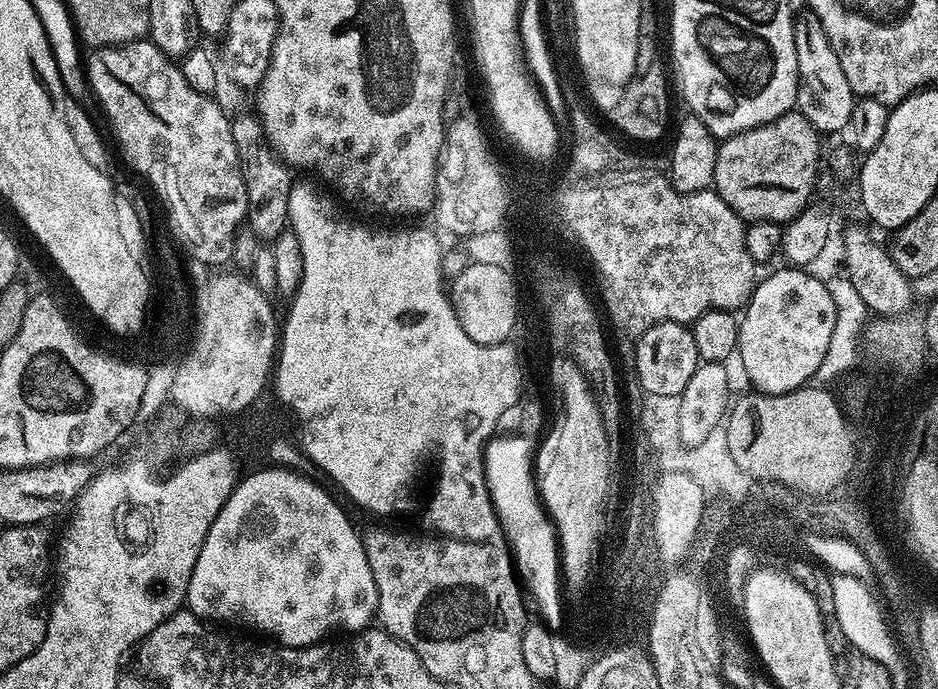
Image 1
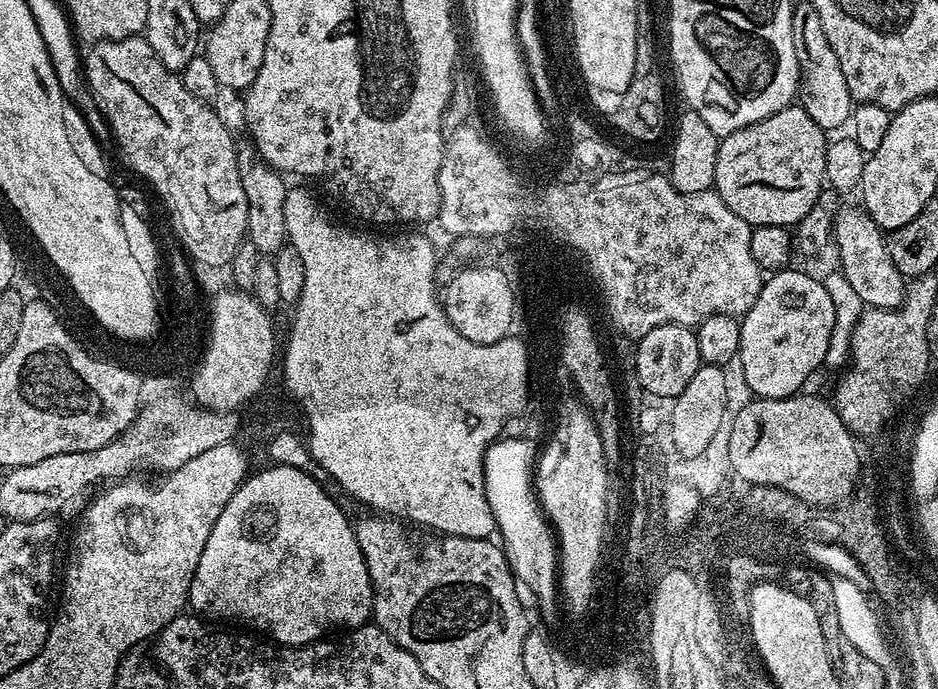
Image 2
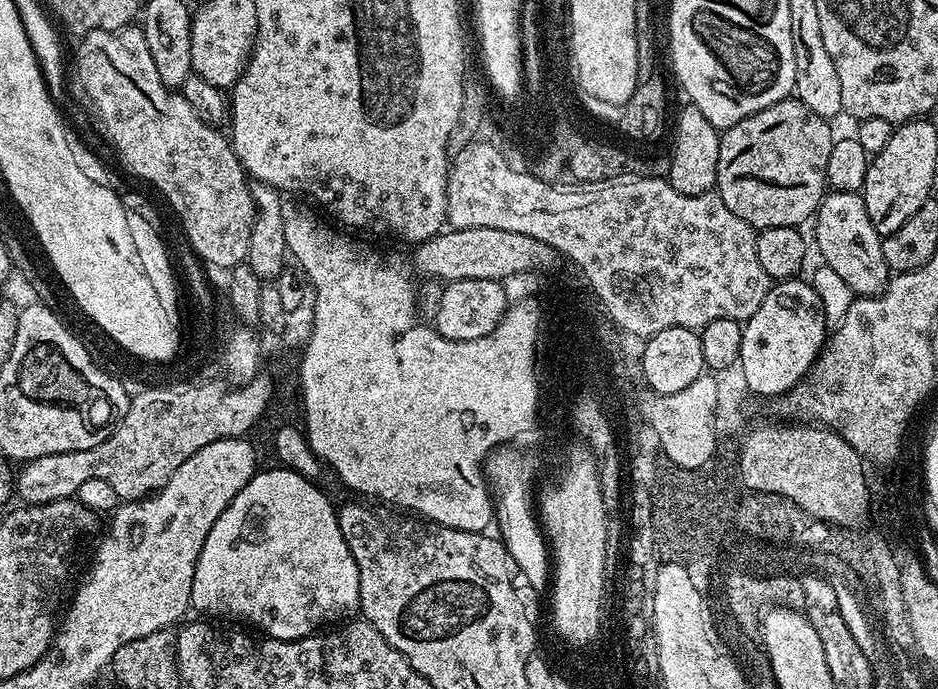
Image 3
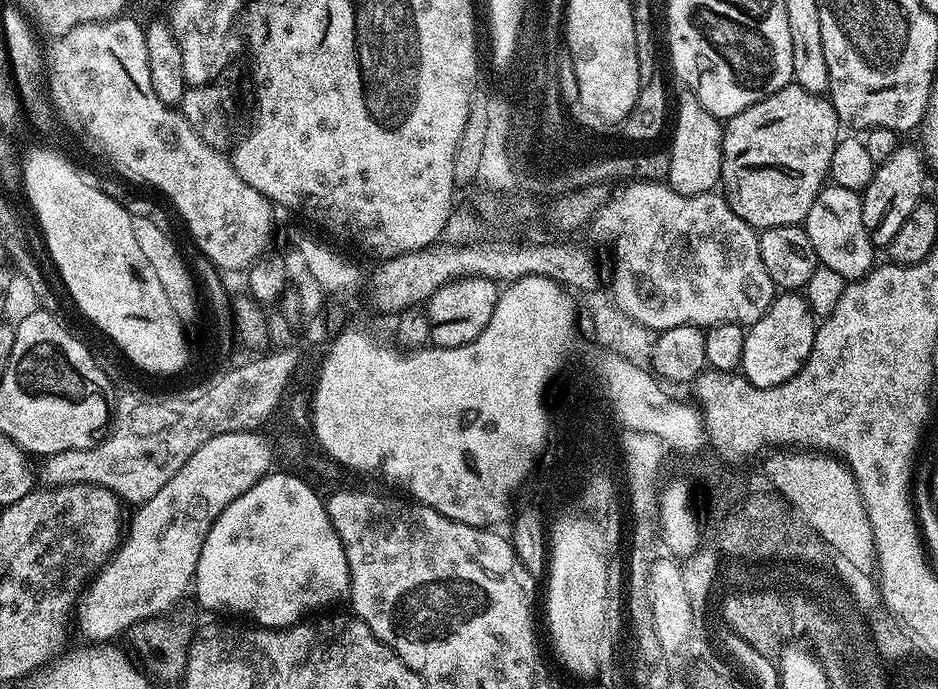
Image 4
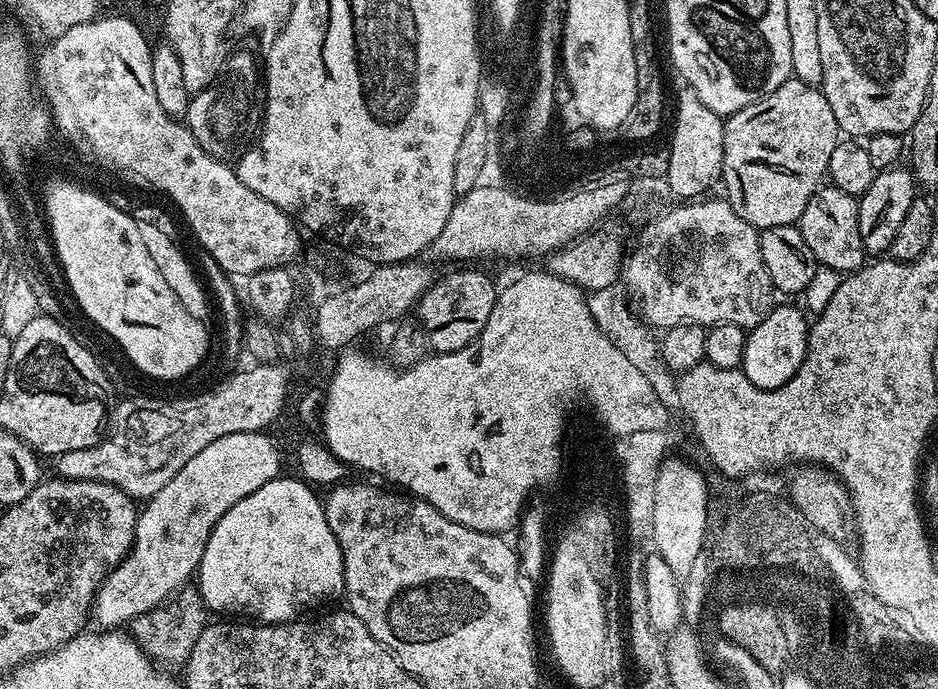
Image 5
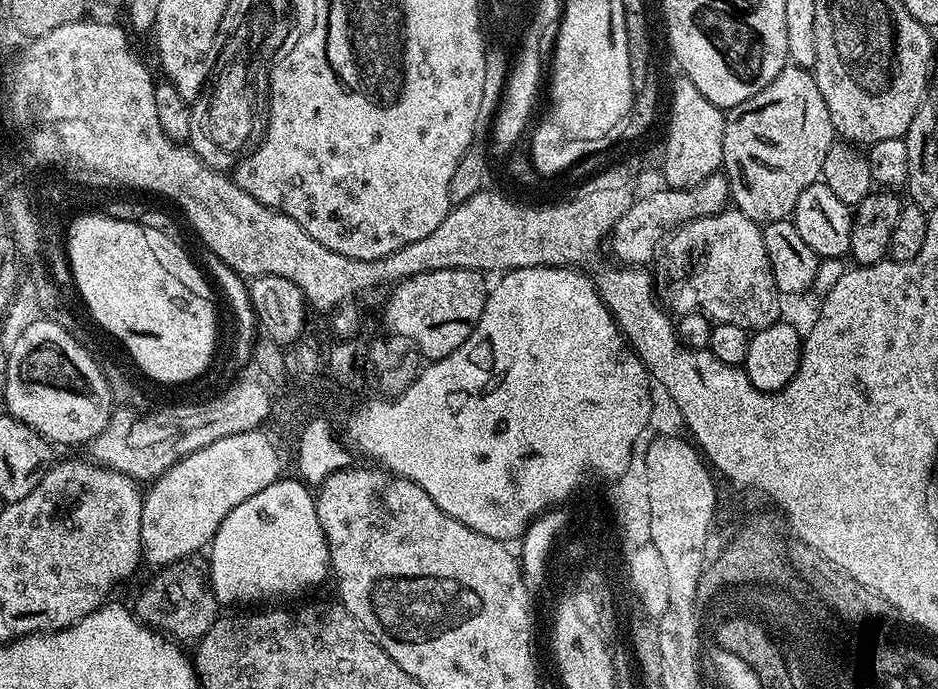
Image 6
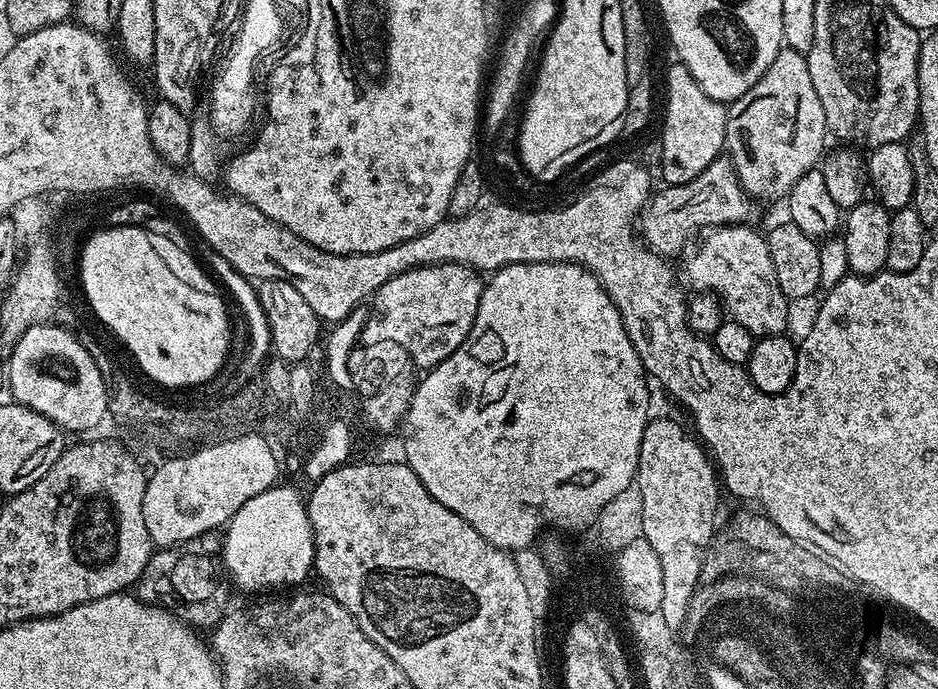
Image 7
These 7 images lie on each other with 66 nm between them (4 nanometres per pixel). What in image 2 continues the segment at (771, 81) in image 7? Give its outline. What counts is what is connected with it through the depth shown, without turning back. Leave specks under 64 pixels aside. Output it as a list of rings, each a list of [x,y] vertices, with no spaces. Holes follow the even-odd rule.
[[[789,106],[778,110],[774,114],[770,114],[770,118],[762,118],[762,122],[754,122],[750,126],[746,126],[737,132],[731,132],[729,136],[723,137],[722,146],[718,150],[718,158],[714,166],[714,191],[716,195],[722,198],[722,202],[726,202],[726,206],[730,206],[730,210],[734,210],[734,214],[738,214],[738,218],[742,218],[746,223],[753,226],[796,226],[800,220],[806,218],[806,214],[810,213],[810,208],[816,203],[816,199],[823,189],[826,187],[825,170],[826,170],[826,154],[830,140],[825,129],[818,126],[818,122],[814,122],[814,118],[810,118],[810,114],[806,114],[806,110],[799,106]]]

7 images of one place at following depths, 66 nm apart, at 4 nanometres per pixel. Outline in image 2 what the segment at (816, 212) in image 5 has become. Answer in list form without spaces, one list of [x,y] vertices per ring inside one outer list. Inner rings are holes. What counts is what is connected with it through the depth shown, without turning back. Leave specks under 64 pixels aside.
[[[843,207],[834,218],[832,242],[839,250],[840,271],[865,307],[897,308],[904,300],[905,279],[890,261],[883,231],[864,209],[856,208]]]

